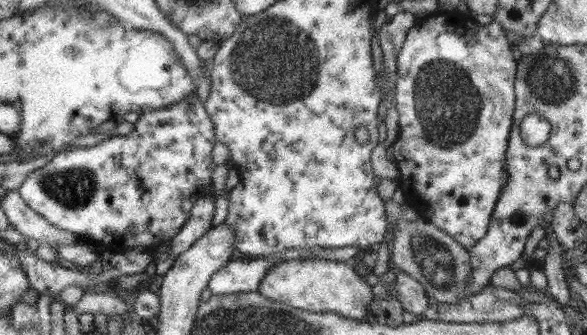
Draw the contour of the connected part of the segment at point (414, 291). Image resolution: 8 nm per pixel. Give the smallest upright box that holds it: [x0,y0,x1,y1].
[394,270,434,318]

